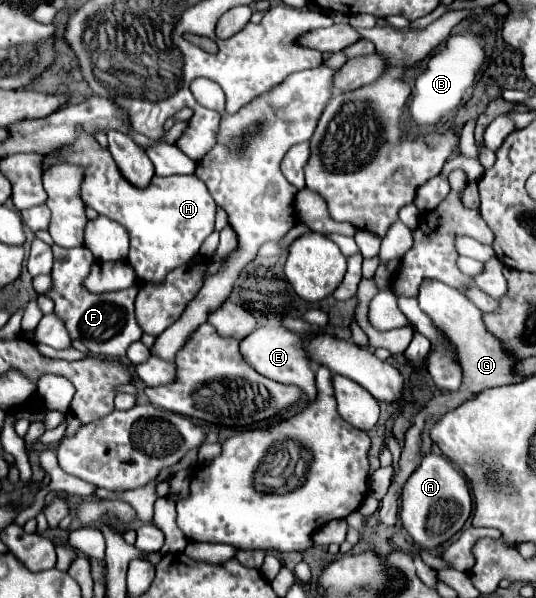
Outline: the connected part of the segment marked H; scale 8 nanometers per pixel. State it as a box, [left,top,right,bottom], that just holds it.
[42,134,216,282]

